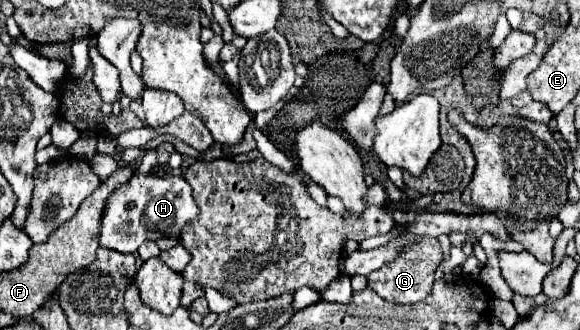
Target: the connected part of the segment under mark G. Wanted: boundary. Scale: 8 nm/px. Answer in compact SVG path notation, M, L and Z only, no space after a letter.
M421 238L413 244L409 244L391 264L385 264L383 268L371 272L367 276L367 282L387 302L415 304L429 294L429 290L433 286L433 272L441 264L441 258L443 258L443 252L441 252L437 238Z

